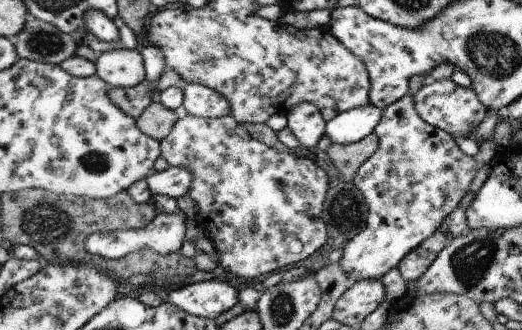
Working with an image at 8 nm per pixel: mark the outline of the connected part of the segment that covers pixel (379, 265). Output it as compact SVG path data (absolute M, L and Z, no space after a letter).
M412 93L406 94L385 109L374 133L378 137L378 149L359 167L354 176L354 185L360 190L368 205L368 221L364 229L344 247L338 262L347 271L352 283L361 279L381 279L413 250L439 229L449 213L459 206L470 191L478 168L473 157L465 155L451 135L423 121L415 113Z

